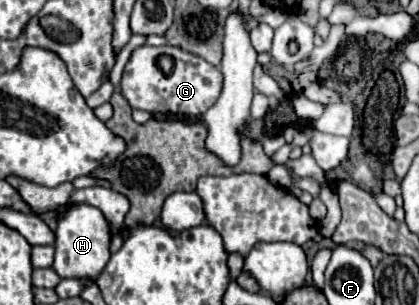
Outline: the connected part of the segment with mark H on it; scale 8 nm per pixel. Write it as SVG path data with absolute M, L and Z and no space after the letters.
M70 202L62 218L58 220L56 228L56 254L54 254L54 264L52 268L60 278L74 278L74 276L86 276L86 278L96 278L98 272L106 266L110 260L110 224L106 222L104 214L90 206L90 204L80 204L80 202Z

